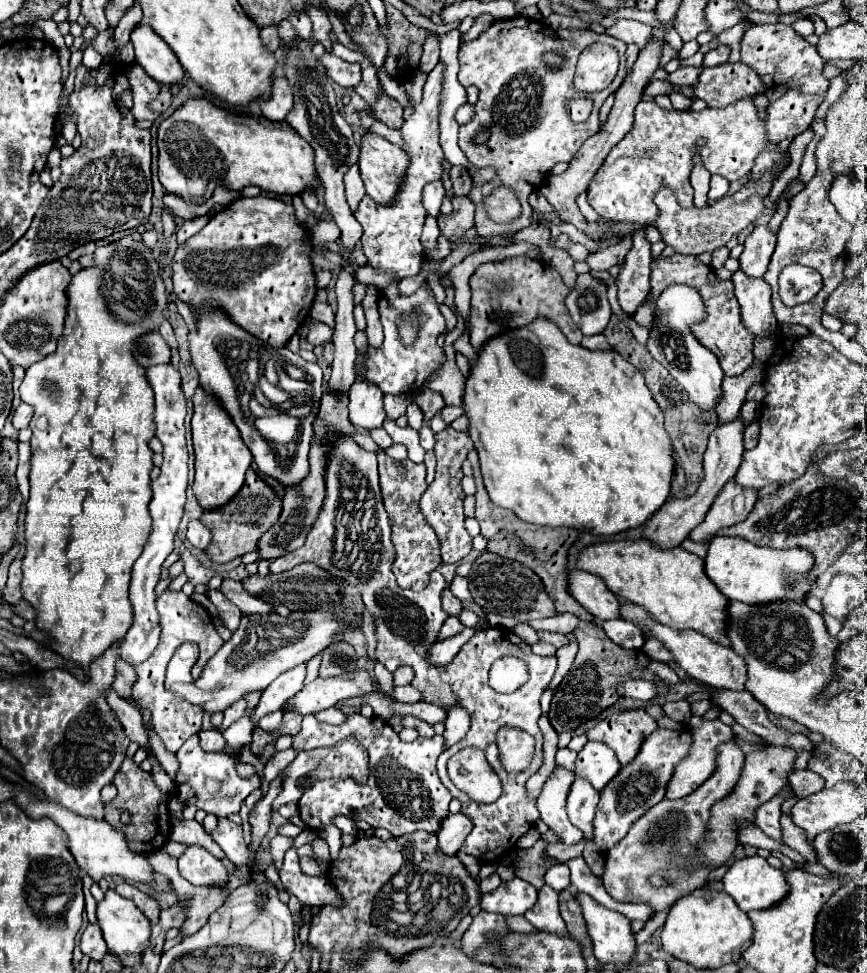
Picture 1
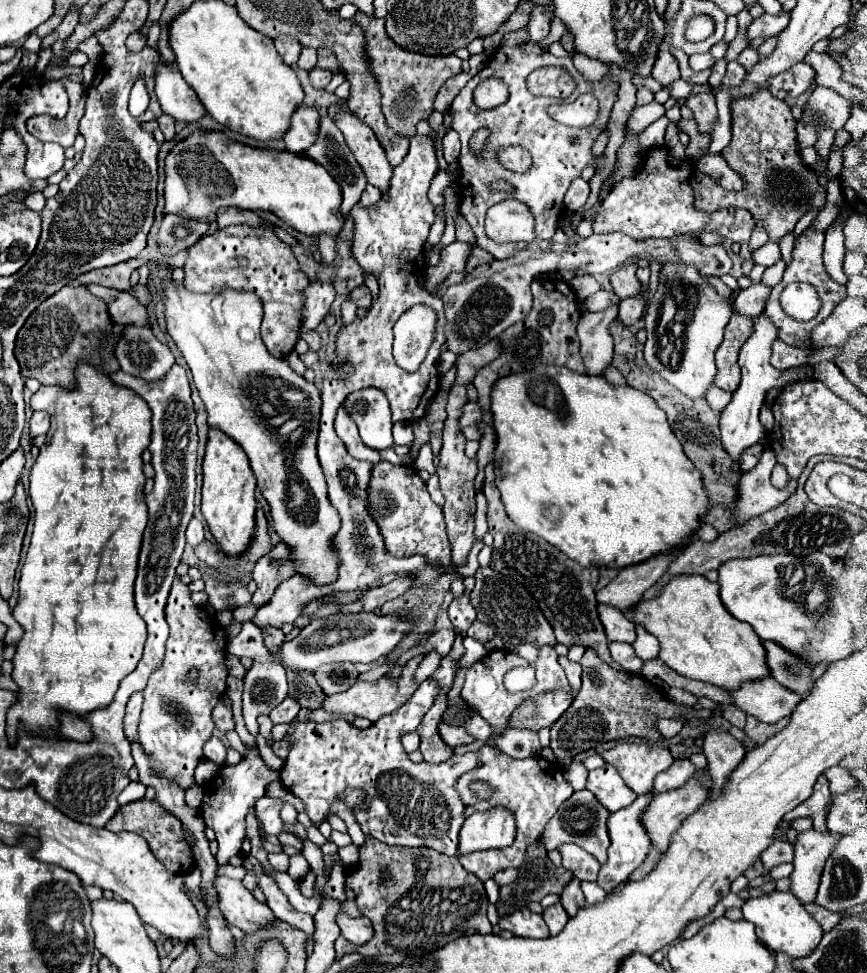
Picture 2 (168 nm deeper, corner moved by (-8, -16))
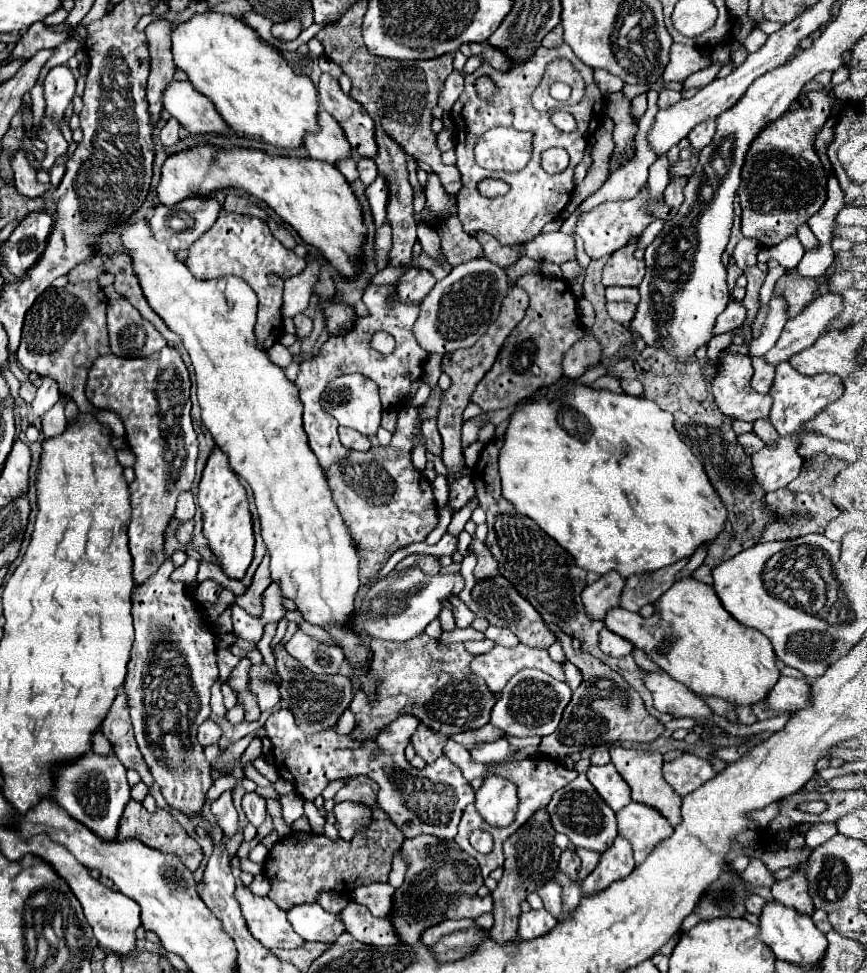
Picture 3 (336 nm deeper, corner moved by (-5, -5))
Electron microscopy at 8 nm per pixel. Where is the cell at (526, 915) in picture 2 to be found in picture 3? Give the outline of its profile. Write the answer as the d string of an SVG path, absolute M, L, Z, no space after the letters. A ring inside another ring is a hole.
M545 909L521 913L519 935L523 941L531 941L531 939L547 935L551 929L555 929L555 925L557 925L557 919L553 915L549 915Z

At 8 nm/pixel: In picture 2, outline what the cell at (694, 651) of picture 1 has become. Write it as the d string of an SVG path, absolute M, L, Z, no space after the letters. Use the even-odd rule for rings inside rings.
M772 678L746 680L738 690L728 690L728 696L732 698L732 704L736 708L768 724L790 716L800 702L794 692L776 684L776 680Z

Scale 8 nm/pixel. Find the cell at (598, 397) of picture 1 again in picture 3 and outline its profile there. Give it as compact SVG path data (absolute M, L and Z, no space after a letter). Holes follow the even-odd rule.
M563 379L553 383L553 387L539 389L535 395L537 397L533 403L523 405L511 417L511 423L505 433L505 445L499 455L503 497L509 503L513 503L519 513L531 517L563 549L567 549L573 555L575 563L581 565L581 569L593 571L597 575L617 571L621 577L651 573L651 571L663 569L667 565L673 565L681 559L691 557L701 545L709 545L717 539L717 535L725 527L727 509L721 503L719 495L715 493L713 485L709 483L709 477L707 477L701 461L693 455L693 451L681 441L679 433L675 431L671 413L665 413L653 401L649 401L645 397L631 397L631 395L619 395L619 393L609 393L609 391L591 391L585 385L563 385Z

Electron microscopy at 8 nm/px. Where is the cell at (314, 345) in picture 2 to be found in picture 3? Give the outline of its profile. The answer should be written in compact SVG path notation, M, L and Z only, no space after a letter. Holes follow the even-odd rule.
M303 313L295 315L295 329L297 329L299 339L305 339L311 333L311 327L313 325L311 325L311 319L307 315L303 315Z

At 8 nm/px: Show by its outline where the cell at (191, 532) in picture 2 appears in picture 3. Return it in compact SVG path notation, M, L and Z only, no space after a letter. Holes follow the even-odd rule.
M183 491L181 497L177 497L177 509L175 509L175 519L177 521L189 521L195 515L195 501L191 491Z

